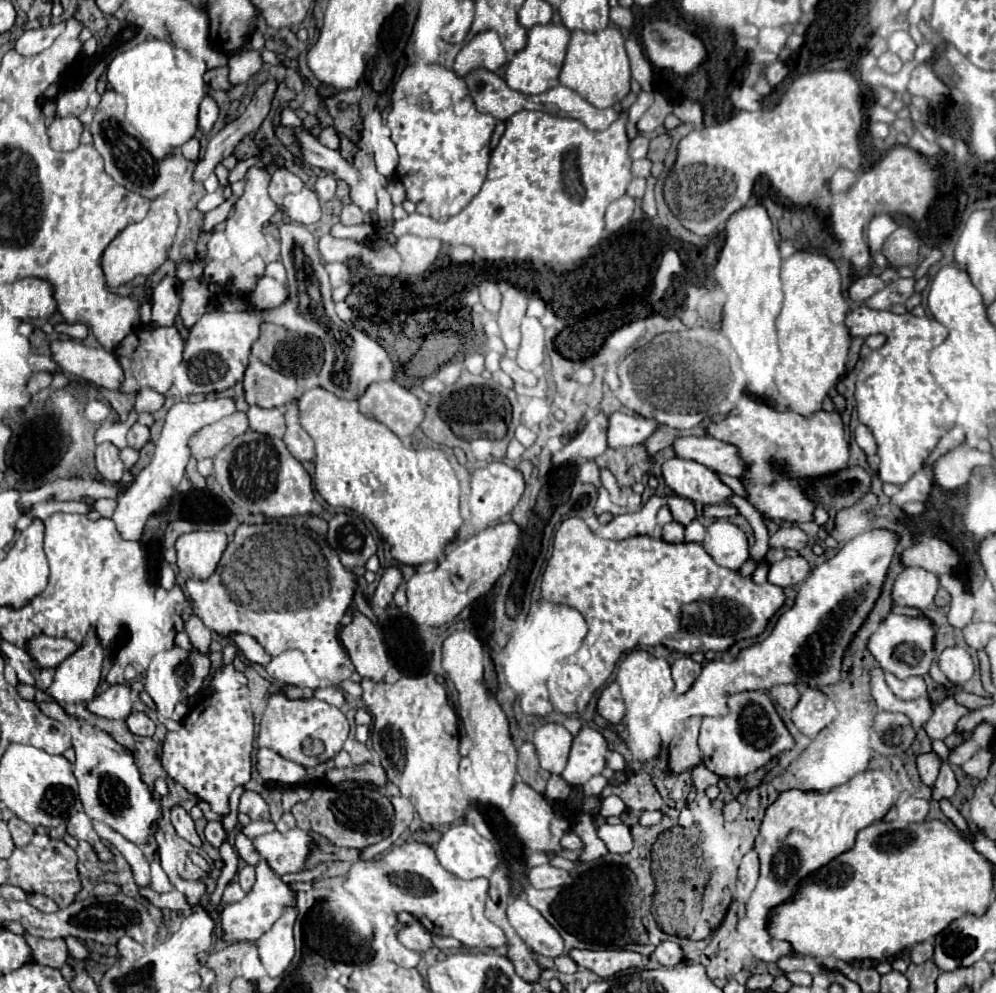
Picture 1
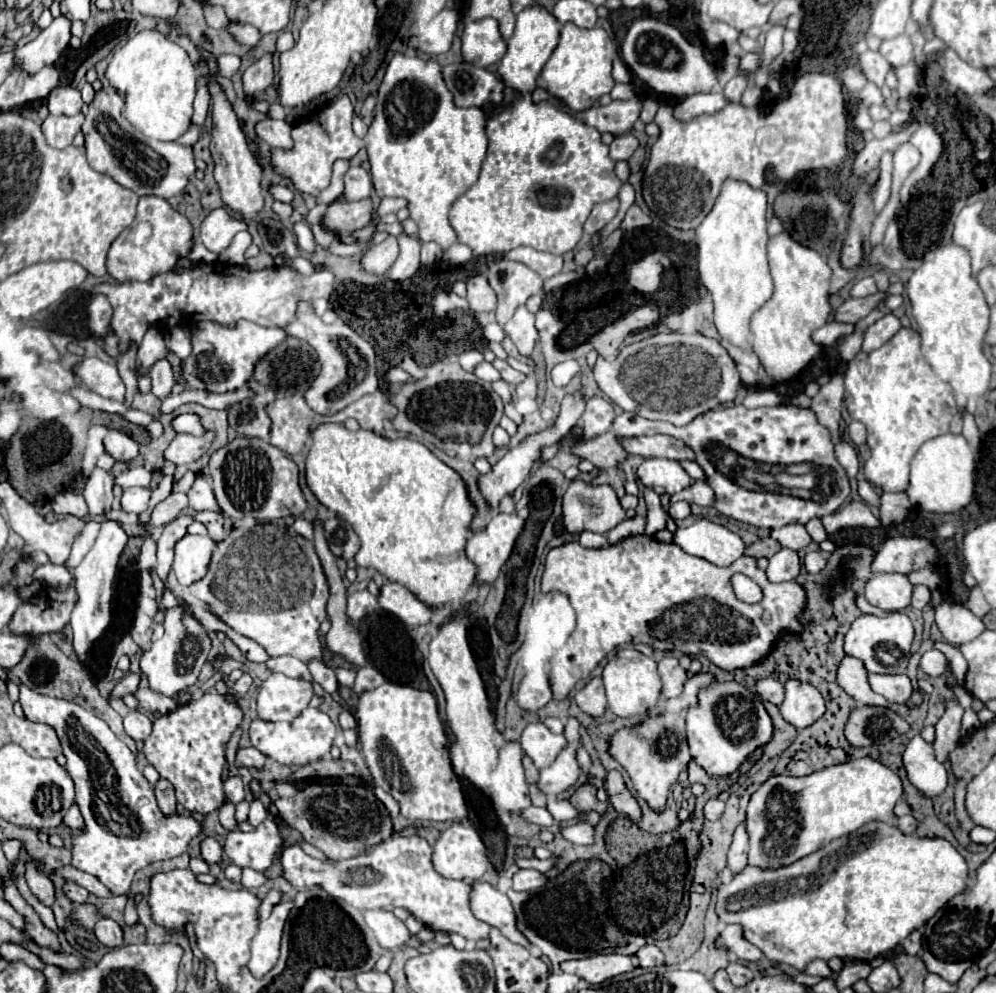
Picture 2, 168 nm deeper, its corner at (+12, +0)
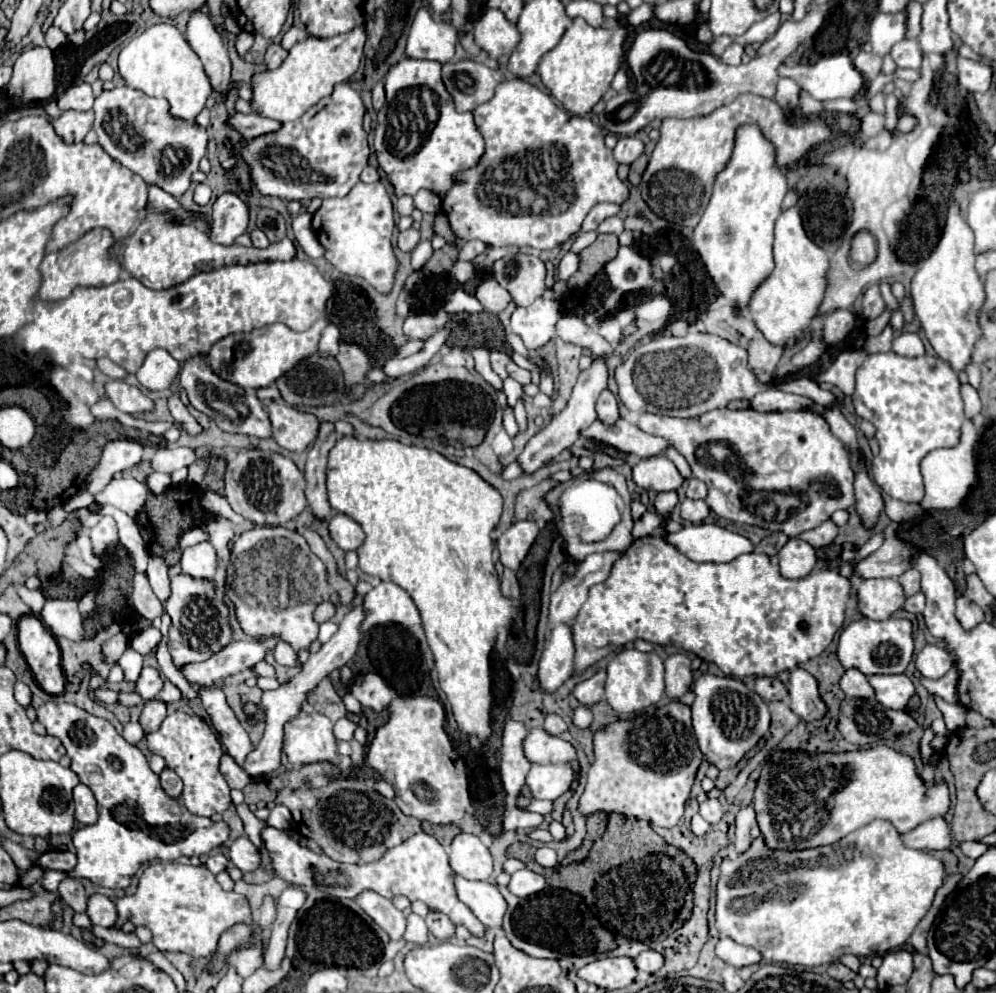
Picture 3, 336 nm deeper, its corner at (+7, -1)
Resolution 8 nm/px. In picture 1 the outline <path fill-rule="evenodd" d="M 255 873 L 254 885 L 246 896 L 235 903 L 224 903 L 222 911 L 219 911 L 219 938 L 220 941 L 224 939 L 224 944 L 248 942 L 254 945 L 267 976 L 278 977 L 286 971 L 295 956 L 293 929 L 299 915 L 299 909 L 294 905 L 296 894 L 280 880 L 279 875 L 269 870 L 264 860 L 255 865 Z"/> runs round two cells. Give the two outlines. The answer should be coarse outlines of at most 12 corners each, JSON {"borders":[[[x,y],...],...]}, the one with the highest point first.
{"borders":[[[264,860],[241,901],[219,911],[220,941],[256,941],[296,894]],[[297,906],[286,907],[254,945],[269,977],[295,956]]]}

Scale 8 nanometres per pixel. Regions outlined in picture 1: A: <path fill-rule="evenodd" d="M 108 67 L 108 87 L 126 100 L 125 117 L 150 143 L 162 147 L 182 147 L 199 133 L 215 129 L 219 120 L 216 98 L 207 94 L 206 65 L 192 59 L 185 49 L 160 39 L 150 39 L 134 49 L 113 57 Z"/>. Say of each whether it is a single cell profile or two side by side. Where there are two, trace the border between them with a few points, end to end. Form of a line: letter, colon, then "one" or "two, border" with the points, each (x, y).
A: two, border (206, 93), (198, 105), (197, 118), (200, 132)

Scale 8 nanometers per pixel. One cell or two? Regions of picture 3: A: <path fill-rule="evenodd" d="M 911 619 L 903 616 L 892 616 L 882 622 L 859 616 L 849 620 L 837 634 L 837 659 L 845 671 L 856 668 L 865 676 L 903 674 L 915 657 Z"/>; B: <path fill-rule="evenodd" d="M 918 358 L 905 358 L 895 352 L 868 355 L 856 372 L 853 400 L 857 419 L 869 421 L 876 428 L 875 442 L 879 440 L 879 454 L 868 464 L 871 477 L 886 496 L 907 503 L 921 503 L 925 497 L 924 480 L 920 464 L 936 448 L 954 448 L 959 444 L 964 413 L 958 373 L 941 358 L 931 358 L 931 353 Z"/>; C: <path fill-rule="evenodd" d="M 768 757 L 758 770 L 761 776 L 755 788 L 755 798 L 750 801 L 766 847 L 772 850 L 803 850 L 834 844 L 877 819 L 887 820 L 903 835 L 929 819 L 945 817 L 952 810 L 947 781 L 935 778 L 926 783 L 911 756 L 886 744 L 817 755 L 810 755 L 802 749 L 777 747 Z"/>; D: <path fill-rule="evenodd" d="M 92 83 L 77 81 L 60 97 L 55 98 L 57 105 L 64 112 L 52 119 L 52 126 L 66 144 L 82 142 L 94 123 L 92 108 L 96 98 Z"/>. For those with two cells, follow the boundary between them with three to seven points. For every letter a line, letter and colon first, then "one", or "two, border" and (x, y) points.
A: one
B: one
C: one
D: two, border (91, 110), (69, 109), (64, 111)

